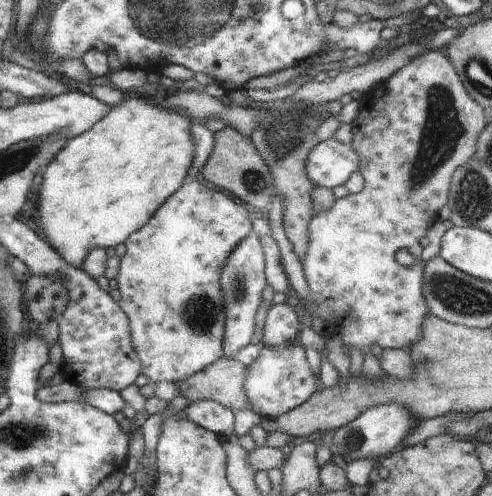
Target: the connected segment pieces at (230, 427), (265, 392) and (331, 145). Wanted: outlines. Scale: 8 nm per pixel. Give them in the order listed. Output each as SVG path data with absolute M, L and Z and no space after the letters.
M204 400L191 401L191 403L182 410L182 414L200 425L200 428L209 430L218 436L230 436L235 434L234 431L234 414L230 408L223 404Z
M298 341L282 348L264 345L260 348L259 357L247 367L244 390L252 410L262 418L278 418L280 414L304 404L316 392L317 378L306 358L305 347Z
M329 138L316 144L308 156L307 173L315 187L332 190L345 184L352 172L358 170L358 154L351 144L340 144Z

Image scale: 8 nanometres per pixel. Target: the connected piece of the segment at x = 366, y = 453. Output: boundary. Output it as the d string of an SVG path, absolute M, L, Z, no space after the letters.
M398 402L381 404L370 408L358 418L352 420L351 423L337 428L332 433L333 446L329 449L332 452L332 456L334 454L342 456L347 466L358 459L380 458L384 454L390 454L394 448L402 446L404 436L408 434L410 428L412 428L412 416L404 408L404 404L398 404Z

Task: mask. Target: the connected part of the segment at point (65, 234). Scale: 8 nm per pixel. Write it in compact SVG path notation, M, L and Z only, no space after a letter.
M132 96L120 101L88 132L65 142L56 159L43 171L32 214L48 242L68 264L82 268L88 252L94 248L106 250L124 244L128 236L140 230L183 186L194 158L194 142L188 130L191 123L189 118L166 110L156 102Z

